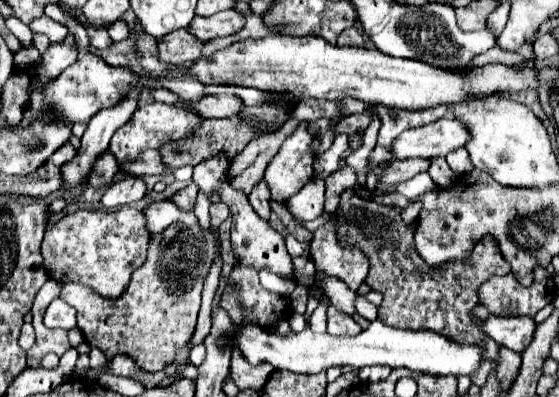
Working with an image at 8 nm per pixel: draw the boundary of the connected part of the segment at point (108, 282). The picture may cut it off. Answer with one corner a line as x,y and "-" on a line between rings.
125,206
117,212
105,212
105,210
93,210
93,208
79,208
71,212
69,216
59,218
57,222
49,224
45,230
45,238
41,244
43,252
43,268
49,278
57,282
79,282
89,288
93,288
99,296
105,298
119,298
121,292
127,288
131,272
143,264
147,258
147,246
149,246
149,232
145,230
145,218
139,210

